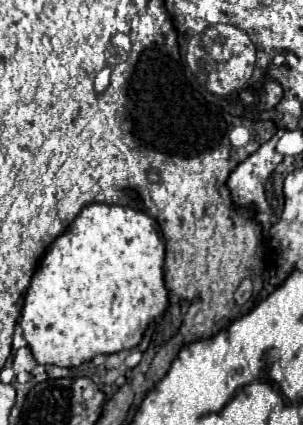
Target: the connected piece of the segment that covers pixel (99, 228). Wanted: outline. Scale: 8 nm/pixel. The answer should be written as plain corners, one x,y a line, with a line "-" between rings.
86,206
68,230
50,244
40,268
30,280
30,292
24,300
20,326
34,360
40,364
74,368
90,362
98,354
114,354
138,346
148,324
168,306
168,290
164,286
162,268
164,240
158,232
156,220
130,206

